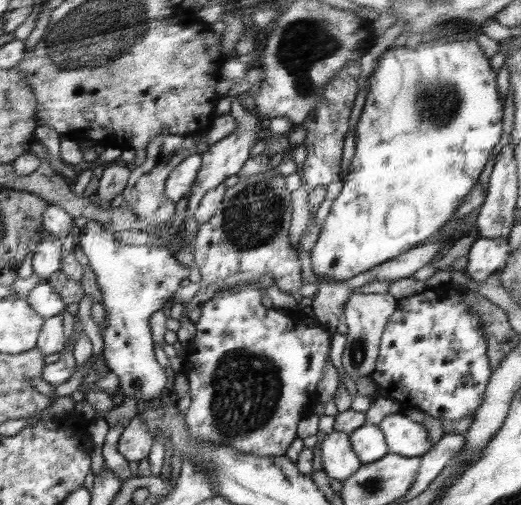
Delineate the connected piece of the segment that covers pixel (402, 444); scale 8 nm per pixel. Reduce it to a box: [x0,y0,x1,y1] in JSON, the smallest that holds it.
[378,413,434,457]

